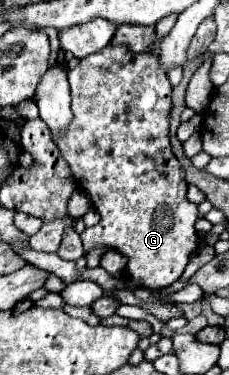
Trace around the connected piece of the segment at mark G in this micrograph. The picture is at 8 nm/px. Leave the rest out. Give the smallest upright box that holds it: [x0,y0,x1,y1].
[54,44,200,290]

